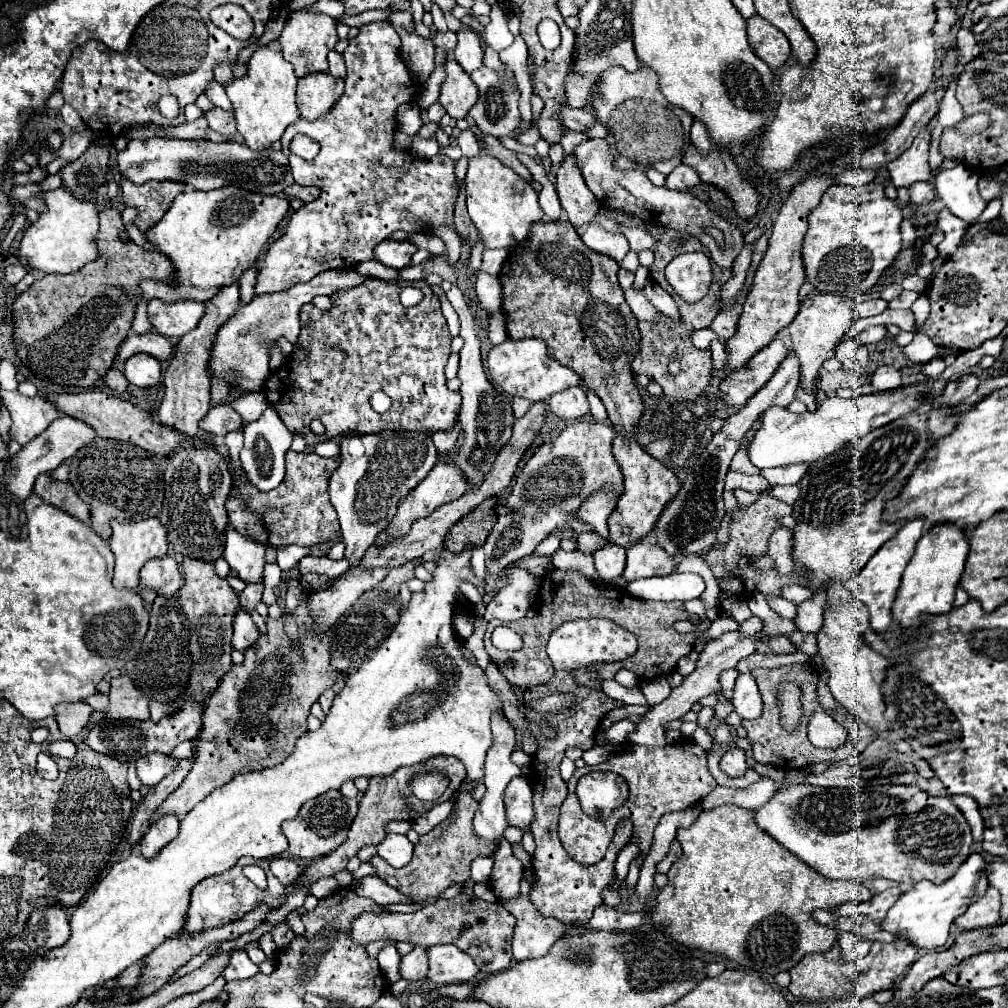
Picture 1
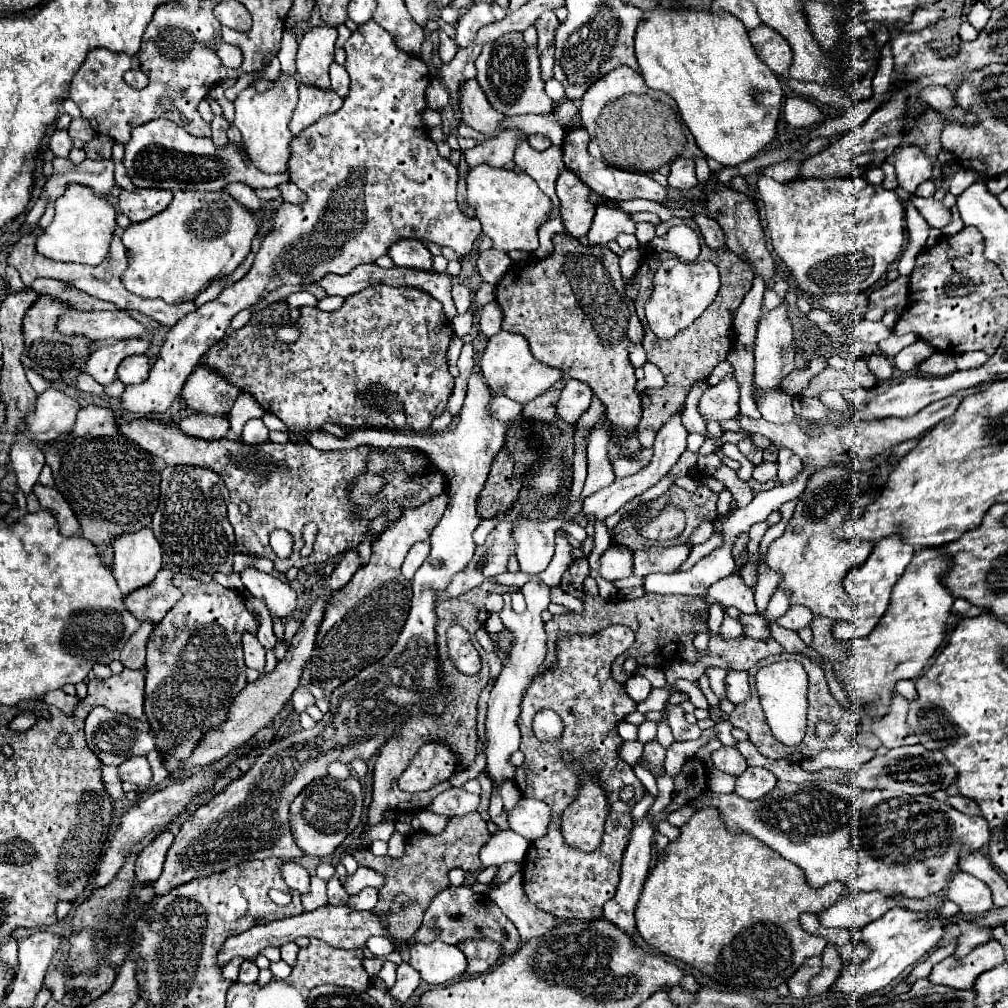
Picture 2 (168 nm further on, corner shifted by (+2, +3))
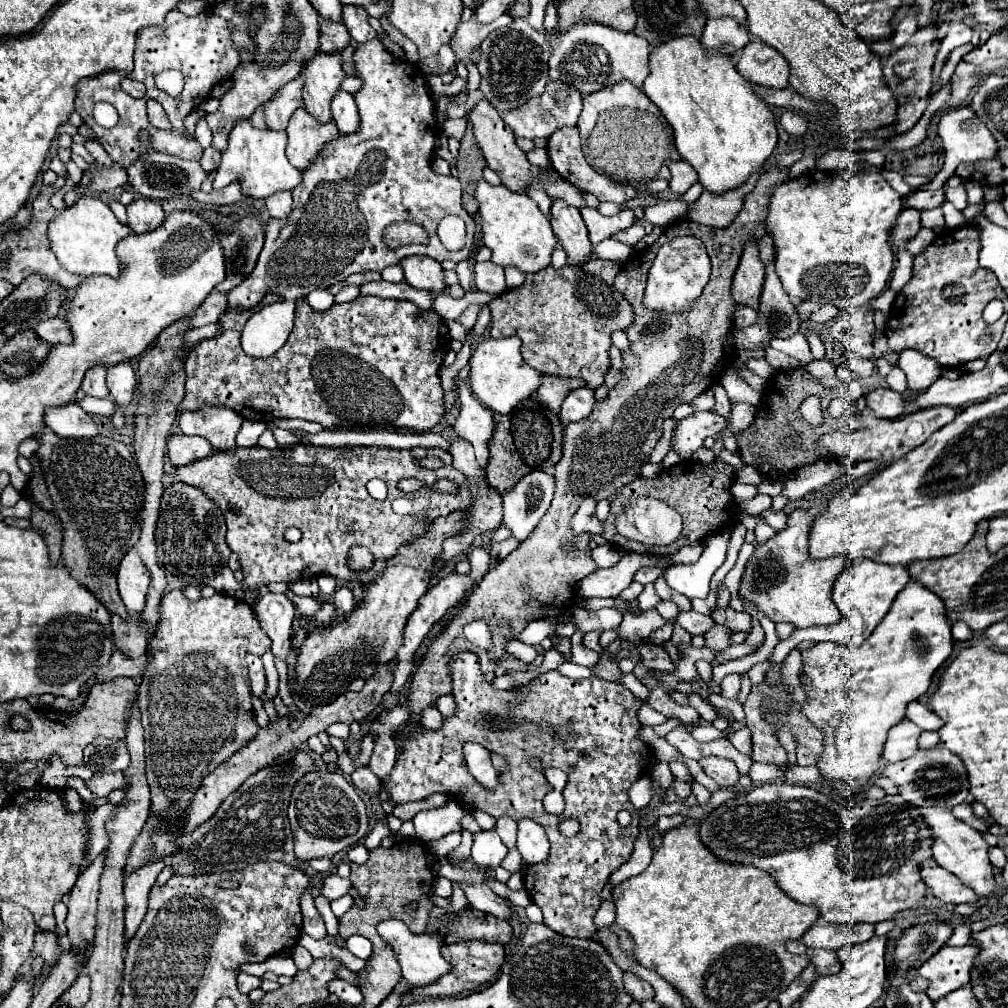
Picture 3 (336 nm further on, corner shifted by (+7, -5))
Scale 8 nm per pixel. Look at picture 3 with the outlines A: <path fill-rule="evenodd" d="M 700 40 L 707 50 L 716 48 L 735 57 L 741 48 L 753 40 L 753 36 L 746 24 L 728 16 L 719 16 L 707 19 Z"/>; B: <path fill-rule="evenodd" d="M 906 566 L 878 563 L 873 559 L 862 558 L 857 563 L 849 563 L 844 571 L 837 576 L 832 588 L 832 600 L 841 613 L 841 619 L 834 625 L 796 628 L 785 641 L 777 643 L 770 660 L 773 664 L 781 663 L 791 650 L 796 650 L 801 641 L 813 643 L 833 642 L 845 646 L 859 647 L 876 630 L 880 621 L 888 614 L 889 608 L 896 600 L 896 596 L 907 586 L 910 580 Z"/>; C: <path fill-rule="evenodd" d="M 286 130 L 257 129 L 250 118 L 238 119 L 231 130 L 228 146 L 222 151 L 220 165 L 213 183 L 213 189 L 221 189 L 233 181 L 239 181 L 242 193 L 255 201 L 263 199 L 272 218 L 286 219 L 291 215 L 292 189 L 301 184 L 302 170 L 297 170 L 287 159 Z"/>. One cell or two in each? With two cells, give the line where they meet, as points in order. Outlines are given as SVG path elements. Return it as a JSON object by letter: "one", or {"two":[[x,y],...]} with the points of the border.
{"A":"one","B":"one","C":{"two":[[291,190],[280,190],[269,195],[264,200]]}}

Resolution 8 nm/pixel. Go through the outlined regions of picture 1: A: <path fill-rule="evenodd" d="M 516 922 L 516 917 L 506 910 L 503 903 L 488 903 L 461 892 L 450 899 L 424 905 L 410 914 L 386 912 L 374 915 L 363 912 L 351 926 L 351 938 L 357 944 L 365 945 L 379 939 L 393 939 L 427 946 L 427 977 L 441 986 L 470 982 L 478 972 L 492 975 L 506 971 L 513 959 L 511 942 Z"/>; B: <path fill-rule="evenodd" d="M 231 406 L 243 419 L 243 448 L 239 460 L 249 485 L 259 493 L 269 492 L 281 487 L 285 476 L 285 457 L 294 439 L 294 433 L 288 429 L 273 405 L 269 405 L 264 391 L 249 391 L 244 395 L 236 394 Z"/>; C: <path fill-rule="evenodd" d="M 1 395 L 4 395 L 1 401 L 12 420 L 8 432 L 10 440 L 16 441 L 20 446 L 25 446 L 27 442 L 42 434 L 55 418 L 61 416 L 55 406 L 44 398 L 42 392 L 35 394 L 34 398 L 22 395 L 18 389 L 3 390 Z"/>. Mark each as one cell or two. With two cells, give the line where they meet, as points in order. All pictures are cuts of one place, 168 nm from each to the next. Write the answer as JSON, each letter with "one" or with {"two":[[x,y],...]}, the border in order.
{"A":{"two":[[428,948],[431,945],[440,943],[456,945],[469,955],[479,971]]},"B":{"two":[[269,407],[266,407],[258,417],[243,425]]},"C":"one"}

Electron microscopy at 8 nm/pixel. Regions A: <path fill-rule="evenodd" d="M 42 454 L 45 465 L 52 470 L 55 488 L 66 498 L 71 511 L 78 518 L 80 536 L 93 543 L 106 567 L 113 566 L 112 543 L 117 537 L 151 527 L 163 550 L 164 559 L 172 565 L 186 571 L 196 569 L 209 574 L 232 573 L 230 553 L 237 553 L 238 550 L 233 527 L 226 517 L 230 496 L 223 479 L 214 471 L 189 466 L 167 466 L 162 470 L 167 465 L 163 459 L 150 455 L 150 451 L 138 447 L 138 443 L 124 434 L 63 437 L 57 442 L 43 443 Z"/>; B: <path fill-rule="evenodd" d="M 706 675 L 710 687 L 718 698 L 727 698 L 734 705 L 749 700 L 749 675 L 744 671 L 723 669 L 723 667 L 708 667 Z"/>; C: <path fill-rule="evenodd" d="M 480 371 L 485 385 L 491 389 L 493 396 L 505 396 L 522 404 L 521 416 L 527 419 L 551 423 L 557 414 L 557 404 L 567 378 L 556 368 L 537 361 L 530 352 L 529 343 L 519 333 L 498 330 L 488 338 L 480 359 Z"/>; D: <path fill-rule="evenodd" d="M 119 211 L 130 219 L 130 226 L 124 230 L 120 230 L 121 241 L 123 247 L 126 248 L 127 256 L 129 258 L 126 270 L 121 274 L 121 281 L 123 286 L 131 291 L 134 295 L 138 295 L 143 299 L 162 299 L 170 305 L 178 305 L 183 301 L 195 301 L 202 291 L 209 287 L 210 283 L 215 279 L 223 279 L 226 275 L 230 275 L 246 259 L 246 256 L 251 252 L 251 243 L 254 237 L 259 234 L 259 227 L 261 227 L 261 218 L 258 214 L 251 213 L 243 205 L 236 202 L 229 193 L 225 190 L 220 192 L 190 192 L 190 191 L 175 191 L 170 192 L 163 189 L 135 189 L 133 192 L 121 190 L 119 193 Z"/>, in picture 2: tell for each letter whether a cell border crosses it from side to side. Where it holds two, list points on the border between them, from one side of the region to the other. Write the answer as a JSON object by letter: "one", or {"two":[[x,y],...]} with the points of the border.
{"A":{"two":[[163,470],[160,473],[160,491],[155,511],[151,516],[151,526]]},"B":{"two":[[728,669],[724,678],[725,697]]},"C":{"two":[[563,377],[543,391],[523,406]]},"D":{"two":[[173,192],[171,201],[162,210],[149,218],[131,223]]}}

